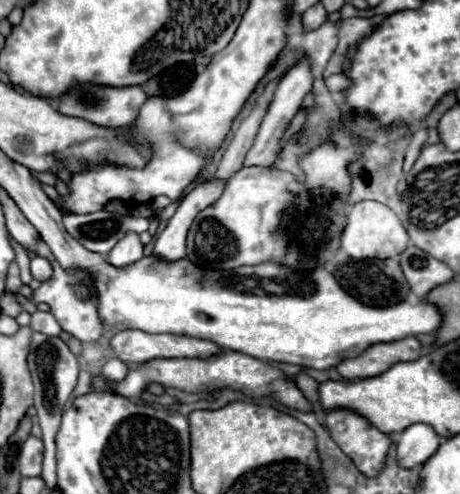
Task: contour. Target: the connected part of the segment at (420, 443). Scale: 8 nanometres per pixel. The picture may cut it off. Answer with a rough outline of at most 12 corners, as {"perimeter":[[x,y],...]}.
{"perimeter":[[415,423],[397,441],[401,467],[423,465],[441,437]]}

